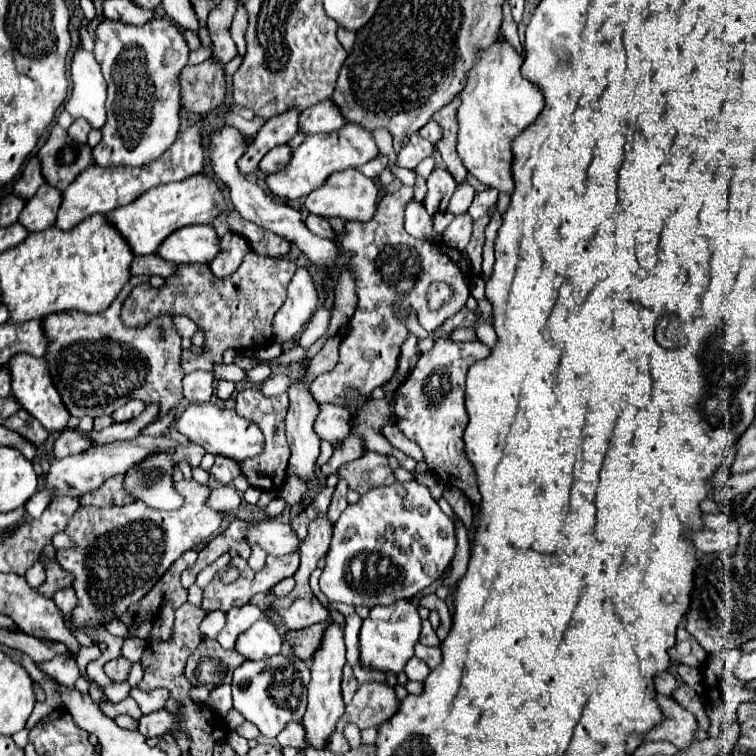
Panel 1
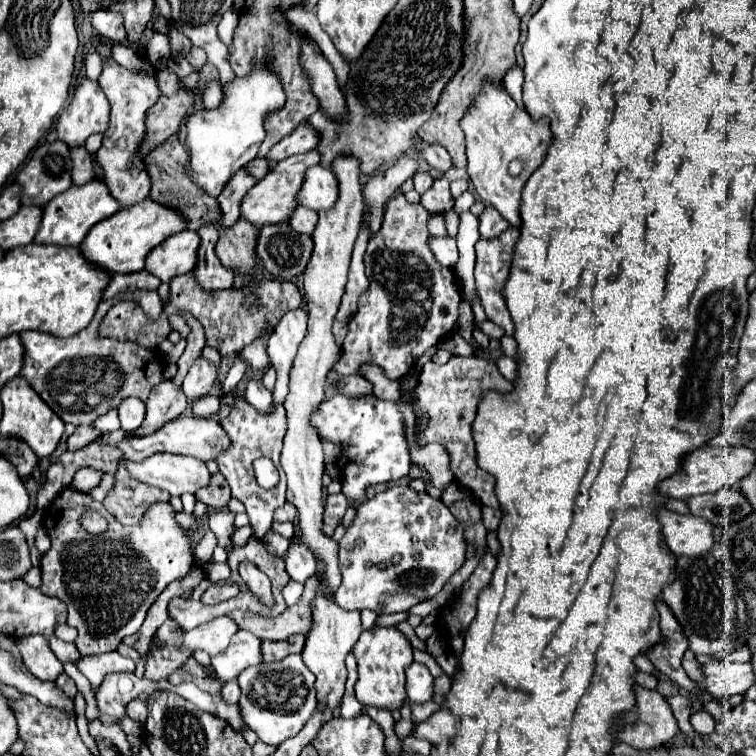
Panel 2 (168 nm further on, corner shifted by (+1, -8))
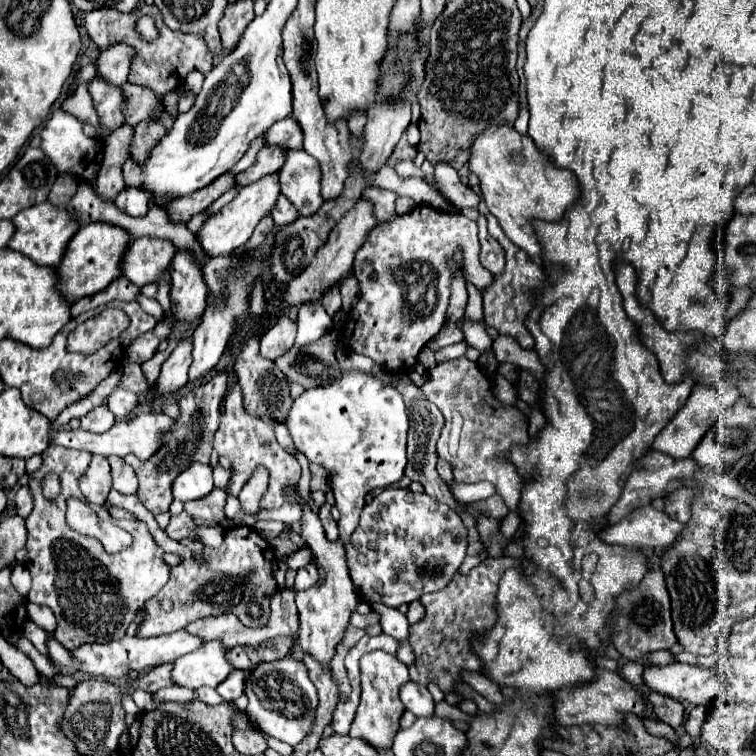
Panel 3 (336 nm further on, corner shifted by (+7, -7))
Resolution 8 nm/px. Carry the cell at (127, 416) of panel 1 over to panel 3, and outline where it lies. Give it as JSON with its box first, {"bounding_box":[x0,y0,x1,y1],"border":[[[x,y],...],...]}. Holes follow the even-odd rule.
{"bounding_box":[109,390,137,420],"border":[[[115,390],[109,396],[109,410],[115,414],[117,420],[131,418],[133,412],[137,410],[137,394],[129,390]]]}

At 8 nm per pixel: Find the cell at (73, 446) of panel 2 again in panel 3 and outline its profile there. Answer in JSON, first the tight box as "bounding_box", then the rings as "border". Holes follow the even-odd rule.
{"bounding_box":[79,406,115,432],"border":[[[97,406],[97,408],[93,408],[89,414],[81,416],[79,420],[81,420],[81,426],[79,426],[81,430],[89,430],[89,432],[105,432],[105,430],[109,430],[109,428],[113,426],[115,416],[113,416],[107,408]]]}

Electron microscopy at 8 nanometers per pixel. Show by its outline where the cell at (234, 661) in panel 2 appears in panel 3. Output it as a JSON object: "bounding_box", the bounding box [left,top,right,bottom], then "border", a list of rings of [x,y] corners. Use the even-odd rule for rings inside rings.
{"bounding_box":[171,640,233,690],"border":[[[211,640],[197,652],[181,656],[175,662],[171,676],[179,686],[191,690],[197,690],[199,686],[217,688],[217,684],[221,684],[221,680],[233,672],[231,662],[227,660],[227,652],[229,650],[221,644],[221,640]]]}

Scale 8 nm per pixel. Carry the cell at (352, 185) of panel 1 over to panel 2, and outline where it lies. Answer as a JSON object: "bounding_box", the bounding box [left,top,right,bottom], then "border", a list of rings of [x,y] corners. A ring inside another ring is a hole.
{"bounding_box":[297,165,339,211],"border":[[[315,165],[315,167],[307,169],[305,181],[303,181],[297,197],[299,197],[299,205],[313,209],[313,211],[323,211],[323,209],[331,209],[335,205],[337,193],[339,193],[339,189],[337,189],[335,175],[329,169]]]}

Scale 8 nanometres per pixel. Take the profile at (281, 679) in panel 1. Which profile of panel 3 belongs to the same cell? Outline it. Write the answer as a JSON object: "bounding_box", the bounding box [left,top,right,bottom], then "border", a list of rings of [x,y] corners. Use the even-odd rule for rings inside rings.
{"bounding_box":[245,652,317,746],"border":[[[289,652],[279,660],[261,662],[257,668],[247,672],[245,694],[249,698],[245,712],[249,714],[253,726],[263,730],[265,734],[291,746],[299,744],[299,740],[309,734],[313,712],[317,708],[317,690],[309,680],[309,670],[303,658],[297,658],[293,652]]]}

